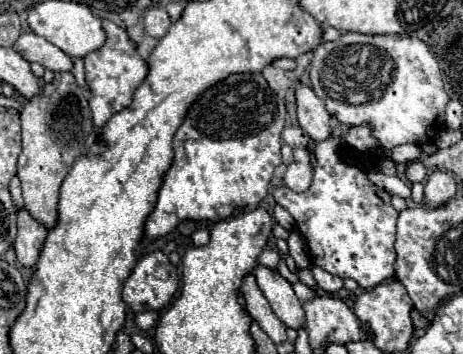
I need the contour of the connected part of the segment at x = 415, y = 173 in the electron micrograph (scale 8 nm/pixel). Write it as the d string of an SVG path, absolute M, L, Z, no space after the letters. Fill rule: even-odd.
M412 162L408 168L406 168L406 178L410 182L424 182L426 178L426 168L420 164L420 162Z

